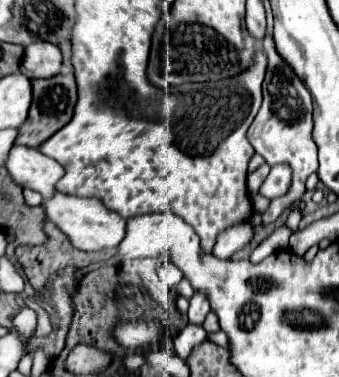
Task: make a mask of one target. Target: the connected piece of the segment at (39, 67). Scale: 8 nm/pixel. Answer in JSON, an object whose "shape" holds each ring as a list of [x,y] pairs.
{"shape":[[[31,43],[31,47],[25,47],[23,59],[21,59],[21,73],[29,79],[45,79],[53,77],[61,71],[61,51],[53,43]]]}

